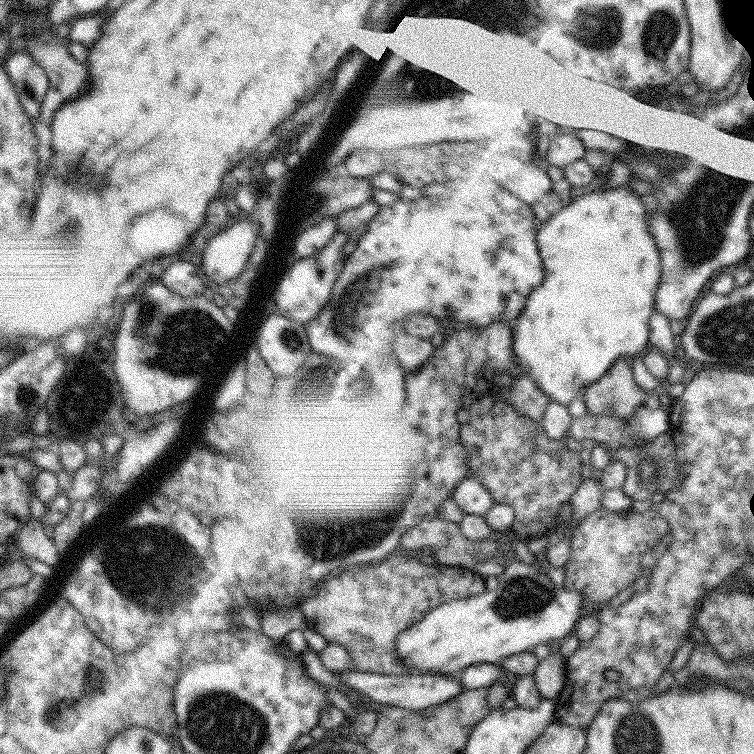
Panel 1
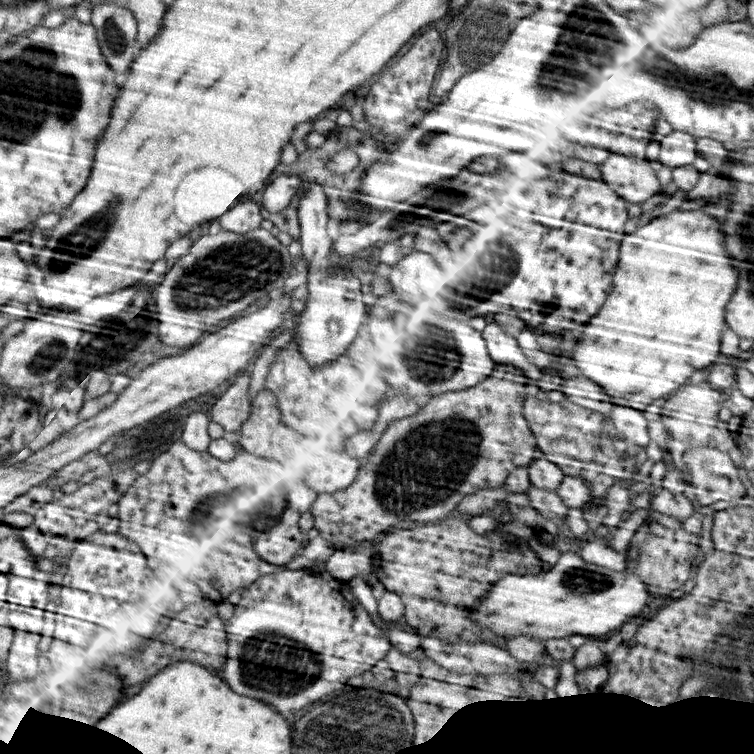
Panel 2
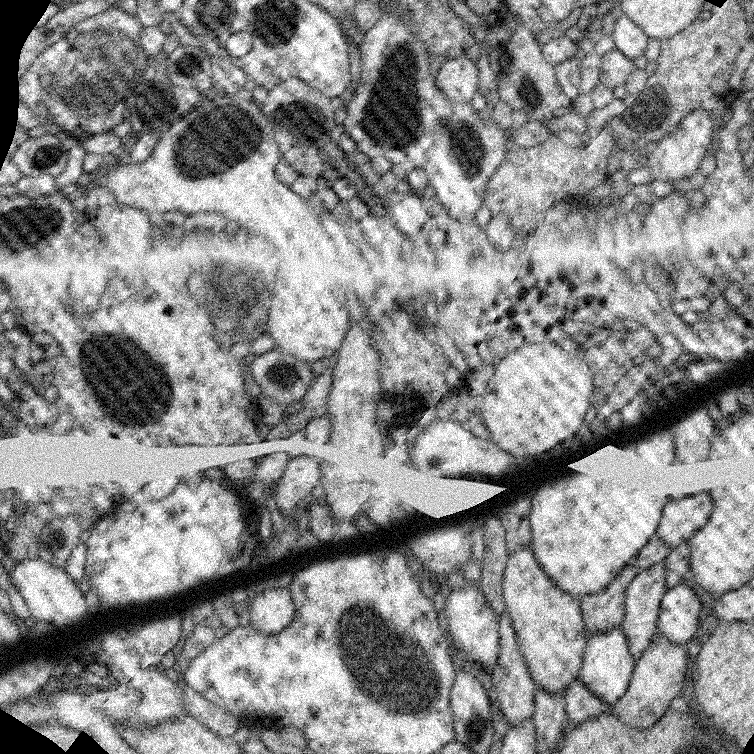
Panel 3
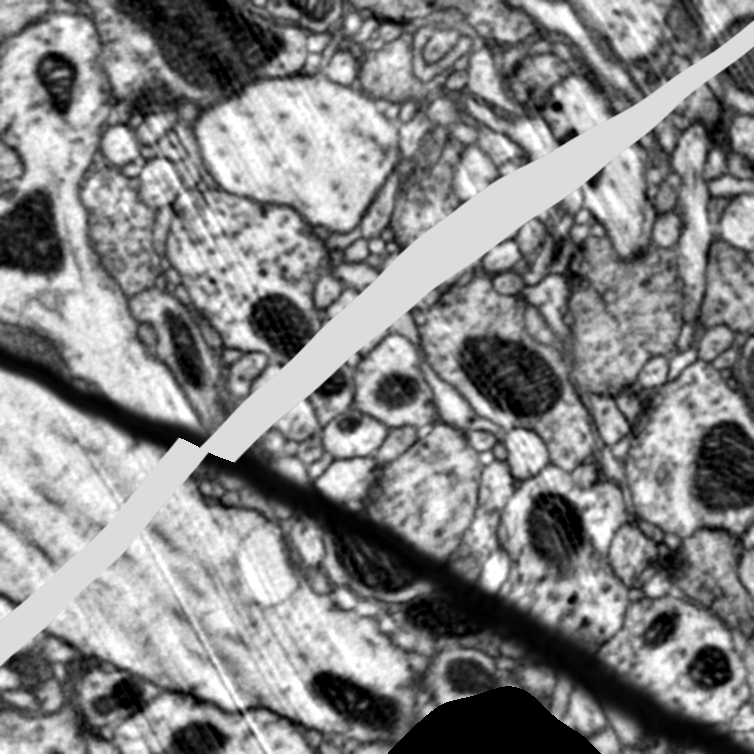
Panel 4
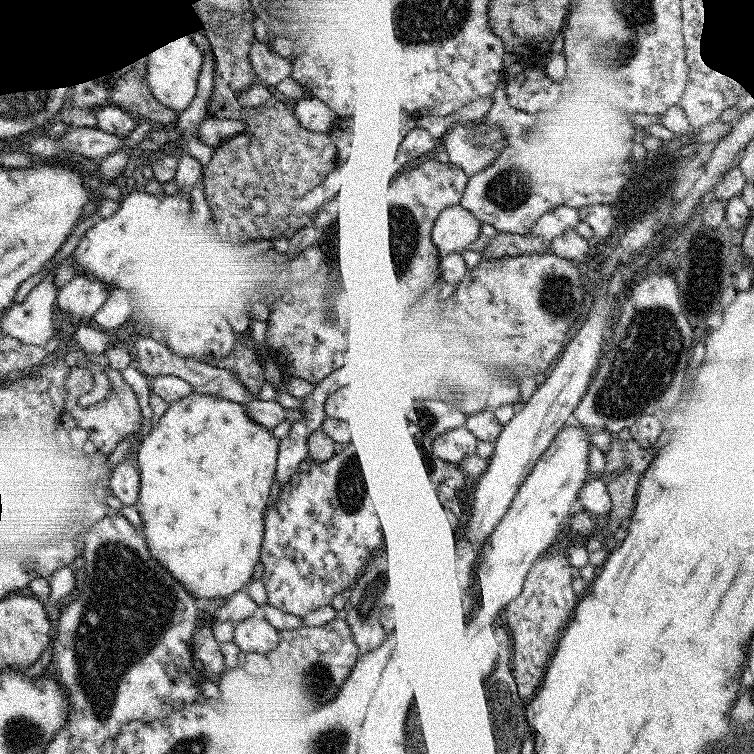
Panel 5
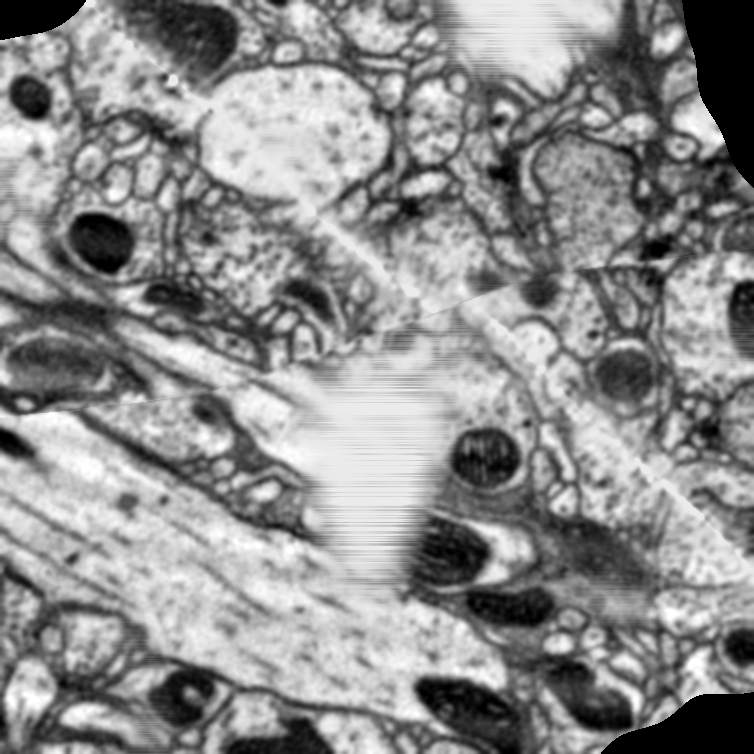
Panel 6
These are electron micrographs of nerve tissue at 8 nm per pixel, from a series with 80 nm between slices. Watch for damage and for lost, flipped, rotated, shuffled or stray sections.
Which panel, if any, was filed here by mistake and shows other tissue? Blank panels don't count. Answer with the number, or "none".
3

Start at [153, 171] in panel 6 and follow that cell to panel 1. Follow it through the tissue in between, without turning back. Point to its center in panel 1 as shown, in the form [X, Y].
[527, 182]

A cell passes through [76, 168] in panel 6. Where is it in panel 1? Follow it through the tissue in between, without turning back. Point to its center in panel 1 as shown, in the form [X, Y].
[566, 148]

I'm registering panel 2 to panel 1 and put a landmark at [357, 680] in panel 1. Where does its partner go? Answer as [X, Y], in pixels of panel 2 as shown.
[407, 633]

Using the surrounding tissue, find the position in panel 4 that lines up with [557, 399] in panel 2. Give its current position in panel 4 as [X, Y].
[390, 223]

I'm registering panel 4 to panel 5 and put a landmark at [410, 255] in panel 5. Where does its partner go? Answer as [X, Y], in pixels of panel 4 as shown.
[505, 401]

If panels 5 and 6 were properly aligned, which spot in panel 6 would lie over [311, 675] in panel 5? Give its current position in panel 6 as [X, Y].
[110, 239]

